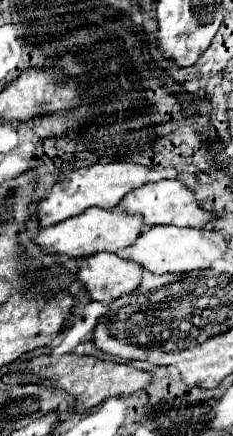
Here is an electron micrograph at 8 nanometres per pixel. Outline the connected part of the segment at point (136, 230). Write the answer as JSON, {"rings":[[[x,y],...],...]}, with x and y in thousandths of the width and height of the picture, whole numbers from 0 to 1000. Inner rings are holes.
{"rings":[[[386,475],[361,489],[300,498],[232,521],[197,521],[163,534],[146,557],[215,585],[283,585],[283,589],[378,589],[429,576],[498,580],[584,553],[609,530],[609,498],[601,493],[532,493],[506,484],[455,484],[421,475]]]}

